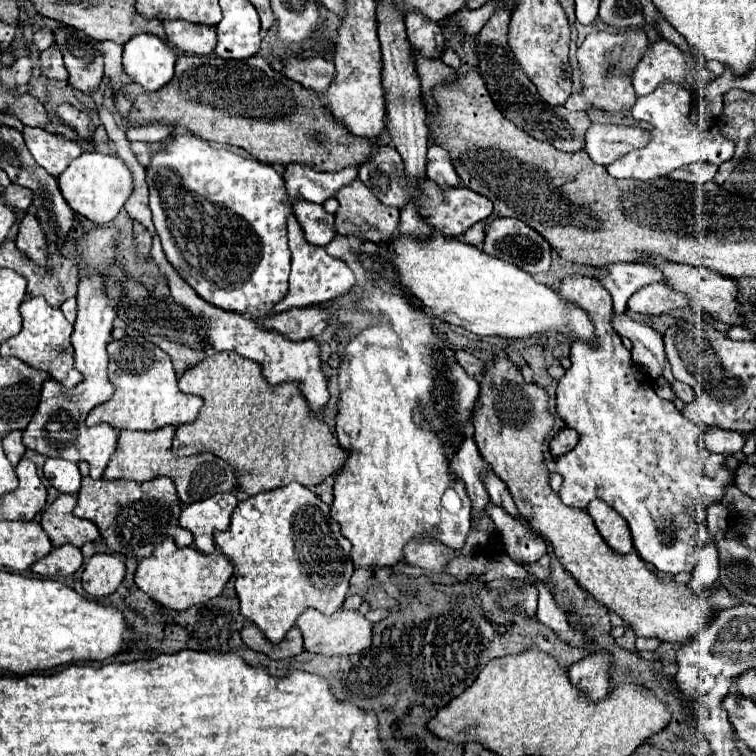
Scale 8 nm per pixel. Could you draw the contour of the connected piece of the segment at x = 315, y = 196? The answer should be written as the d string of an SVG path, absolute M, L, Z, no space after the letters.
M291 164L285 168L283 174L291 200L295 200L295 196L301 194L301 198L315 204L323 204L327 198L335 196L343 186L351 184L355 178L357 168L353 166L343 168L341 172L317 172L301 164Z

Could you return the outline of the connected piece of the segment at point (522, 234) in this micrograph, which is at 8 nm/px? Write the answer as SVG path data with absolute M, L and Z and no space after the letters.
M495 218L493 222L489 222L487 228L487 236L485 236L485 246L483 250L491 256L497 256L501 260L507 260L519 268L523 268L529 274L545 274L551 266L551 254L553 248L549 246L549 242L535 232L533 228L529 228L525 222L517 220L517 218Z

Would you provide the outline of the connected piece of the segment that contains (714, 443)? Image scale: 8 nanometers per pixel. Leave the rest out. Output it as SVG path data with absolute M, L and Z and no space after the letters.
M709 428L703 444L711 452L721 452L721 454L735 454L737 446L745 444L745 436L733 430L719 430L719 428Z

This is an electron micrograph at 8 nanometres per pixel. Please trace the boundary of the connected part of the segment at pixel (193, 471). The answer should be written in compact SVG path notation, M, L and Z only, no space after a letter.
M165 426L153 432L137 432L137 430L121 430L119 432L119 444L115 454L111 456L109 466L105 468L103 478L115 480L115 478L127 478L145 482L157 476L169 476L173 478L177 486L177 494L181 502L191 504L197 500L205 500L217 492L233 492L237 488L237 472L229 464L225 464L221 458L205 452L195 456L177 456L171 450L171 442L175 436L175 426Z

